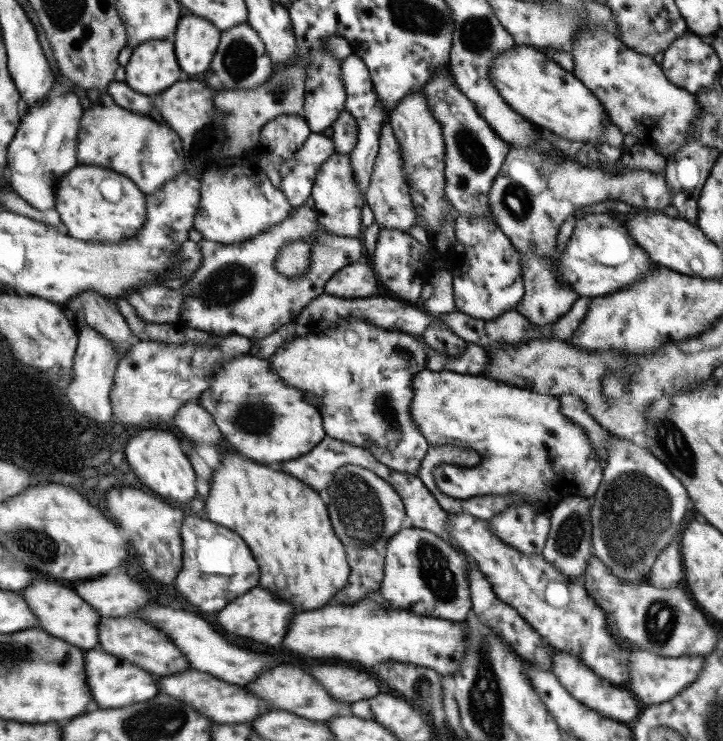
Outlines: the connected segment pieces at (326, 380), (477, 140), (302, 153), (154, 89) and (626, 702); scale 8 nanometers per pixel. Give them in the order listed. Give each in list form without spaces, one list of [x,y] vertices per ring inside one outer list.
[[[349,318],[333,330],[325,330],[325,334],[284,342],[267,362],[271,364],[269,368],[281,378],[281,382],[320,398],[322,428],[327,436],[368,449],[377,462],[391,470],[415,475],[428,444],[409,414],[411,382],[418,372],[425,369],[426,359],[423,342],[417,342],[411,334],[373,326],[364,318]]]
[[[443,69],[435,71],[422,86],[422,93],[432,117],[439,123],[445,145],[444,156],[444,196],[450,205],[463,217],[487,215],[493,222],[488,205],[488,192],[493,179],[497,176],[510,145],[503,142],[483,117],[475,110],[474,104],[456,87],[456,84]]]
[[[310,132],[293,157],[277,167],[280,183],[277,188],[293,207],[301,206],[310,196],[317,167],[334,154],[332,139],[322,133]]]
[[[147,40],[135,47],[125,64],[125,84],[139,94],[151,96],[179,80],[179,66],[171,42]]]
[[[550,647],[550,660],[552,661],[552,673],[557,677],[560,685],[573,697],[575,700],[585,704],[587,708],[595,710],[603,716],[609,716],[613,720],[619,722],[627,722],[633,720],[639,714],[638,700],[627,690],[617,688],[615,684],[603,680],[598,677],[589,667],[586,667],[581,661],[572,657],[564,650],[557,650],[555,647]]]

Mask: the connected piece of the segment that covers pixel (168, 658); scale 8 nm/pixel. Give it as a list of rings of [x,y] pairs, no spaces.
[[[101,618],[101,626],[97,628],[97,640],[101,650],[121,660],[133,662],[135,666],[141,666],[141,670],[151,674],[165,676],[189,669],[179,650],[159,630],[155,630],[147,622],[141,622],[139,618]]]

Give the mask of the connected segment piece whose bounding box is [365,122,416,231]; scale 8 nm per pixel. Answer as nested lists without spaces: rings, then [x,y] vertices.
[[[387,122],[379,131],[378,152],[370,174],[370,181],[366,188],[365,204],[371,209],[377,226],[407,231],[411,226],[415,225],[416,212],[408,193],[408,184],[404,177],[400,156],[397,139],[394,137],[392,128]]]

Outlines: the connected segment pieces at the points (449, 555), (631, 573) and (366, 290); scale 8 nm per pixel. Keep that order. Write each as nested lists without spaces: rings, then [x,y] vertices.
[[[402,528],[387,541],[384,552],[384,569],[378,592],[393,608],[405,610],[415,615],[443,620],[463,622],[471,605],[469,600],[466,568],[471,564],[467,555],[457,552],[449,542],[441,540],[435,534],[419,528]]]
[[[610,434],[601,474],[599,486],[591,496],[589,505],[592,526],[591,553],[613,576],[624,582],[644,582],[649,577],[656,556],[677,536],[690,498],[677,478],[649,450],[645,450],[639,440],[625,440]]]
[[[364,259],[344,266],[333,273],[324,284],[323,292],[343,298],[365,298],[375,296],[388,296],[389,291],[384,292],[378,286],[376,276],[371,265]]]

